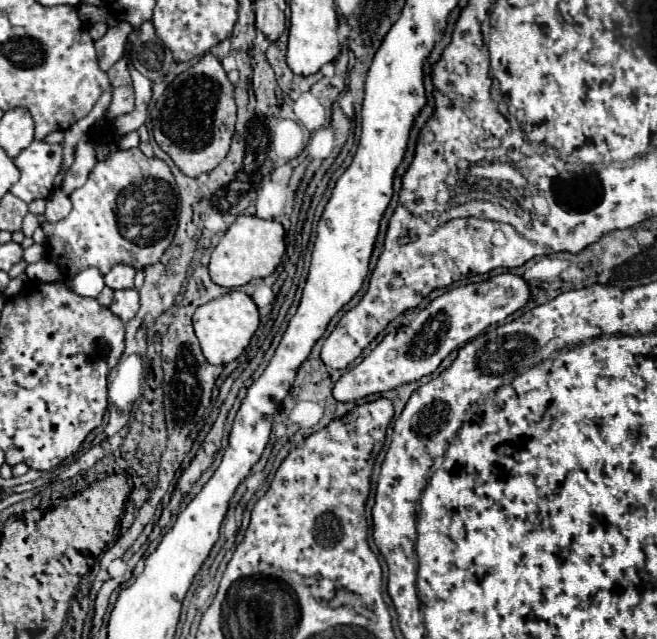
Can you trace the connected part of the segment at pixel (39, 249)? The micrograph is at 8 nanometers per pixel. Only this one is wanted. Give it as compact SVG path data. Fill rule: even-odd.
M33 244L31 248L27 248L27 250L25 250L23 260L25 260L27 264L35 264L35 262L39 262L43 256L45 256L45 248L43 248L43 246L39 246L39 244Z

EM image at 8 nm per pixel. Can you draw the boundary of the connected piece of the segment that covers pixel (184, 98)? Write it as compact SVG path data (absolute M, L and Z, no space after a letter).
M205 54L167 86L157 108L153 108L153 138L185 176L197 178L199 174L211 172L227 156L235 128L235 112L233 84L221 62L213 54Z

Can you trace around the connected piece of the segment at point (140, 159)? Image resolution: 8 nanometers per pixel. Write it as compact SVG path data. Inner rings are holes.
M139 148L117 150L113 152L113 156L109 156L109 160L97 162L87 182L81 188L77 188L69 198L73 202L73 210L67 218L55 224L49 224L49 222L41 224L47 236L49 252L53 256L49 258L49 262L53 262L61 270L61 278L57 282L63 282L67 286L71 286L73 276L77 276L79 272L91 266L99 268L101 274L107 274L117 264L145 268L159 262L177 230L179 196L177 196L175 178L163 160L147 158Z

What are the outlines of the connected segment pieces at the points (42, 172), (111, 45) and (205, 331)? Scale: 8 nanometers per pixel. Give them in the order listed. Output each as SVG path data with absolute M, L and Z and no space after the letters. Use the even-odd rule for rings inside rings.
M33 140L17 158L15 166L21 172L19 182L11 188L11 194L23 202L37 198L49 198L53 192L53 178L61 166L61 146Z
M121 22L117 28L109 28L107 34L95 42L99 66L103 70L109 70L121 56L123 56L123 44L125 38L133 32L133 26L129 22Z
M233 290L221 298L215 298L199 306L193 314L193 328L201 342L203 356L207 358L209 364L229 364L231 360L239 358L239 354L251 342L257 326L259 326L259 310L251 300L251 296L239 290Z

